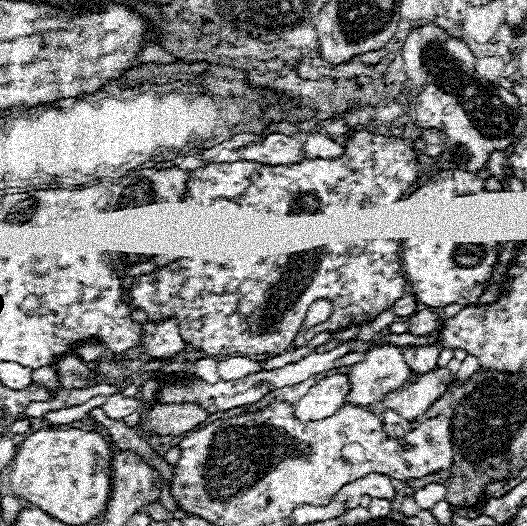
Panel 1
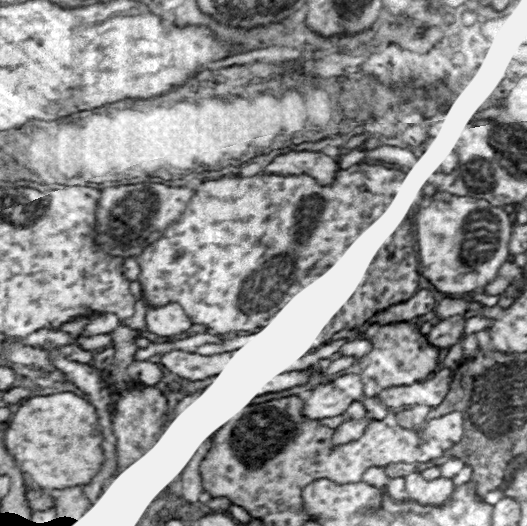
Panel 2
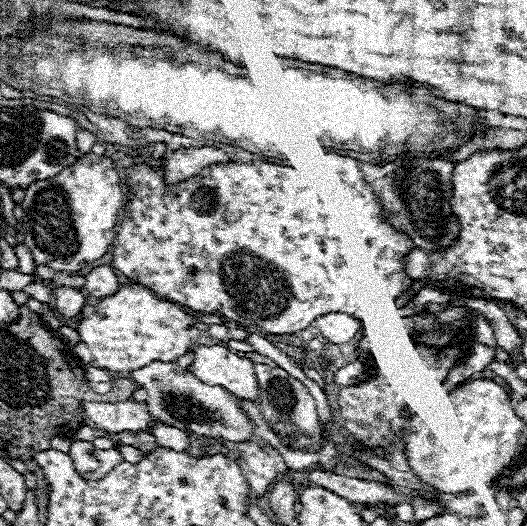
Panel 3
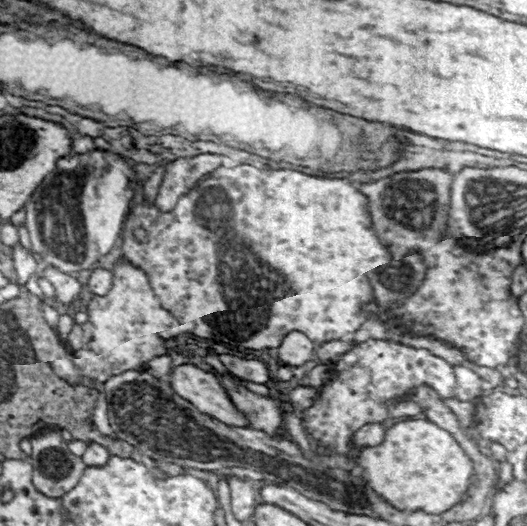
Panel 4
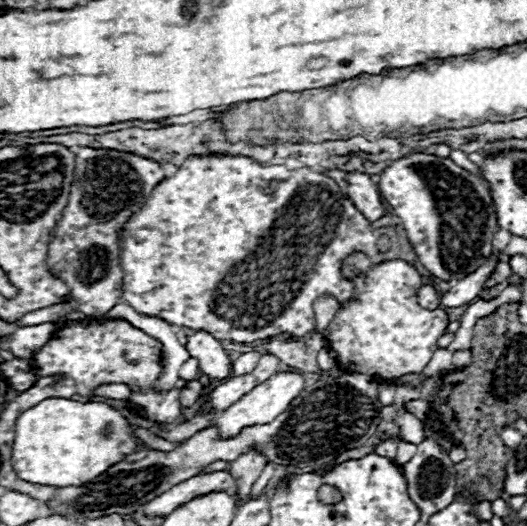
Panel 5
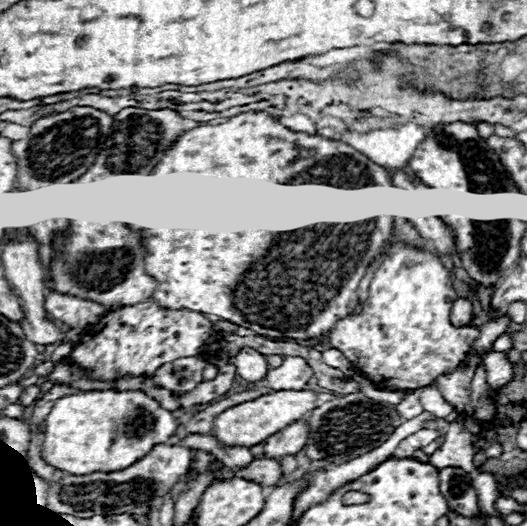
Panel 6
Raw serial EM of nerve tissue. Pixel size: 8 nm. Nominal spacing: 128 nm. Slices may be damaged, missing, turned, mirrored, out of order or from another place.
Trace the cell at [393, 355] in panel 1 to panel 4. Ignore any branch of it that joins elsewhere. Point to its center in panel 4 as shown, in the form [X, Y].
[128, 329]

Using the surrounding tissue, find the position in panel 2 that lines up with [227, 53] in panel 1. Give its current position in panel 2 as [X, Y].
[207, 65]

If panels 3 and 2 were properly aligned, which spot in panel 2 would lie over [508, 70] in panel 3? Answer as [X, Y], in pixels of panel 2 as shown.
[27, 92]

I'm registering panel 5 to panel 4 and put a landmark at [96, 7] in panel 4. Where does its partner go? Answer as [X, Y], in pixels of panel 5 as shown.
[445, 23]

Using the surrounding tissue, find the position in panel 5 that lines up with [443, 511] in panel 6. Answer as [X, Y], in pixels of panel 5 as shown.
[422, 510]

